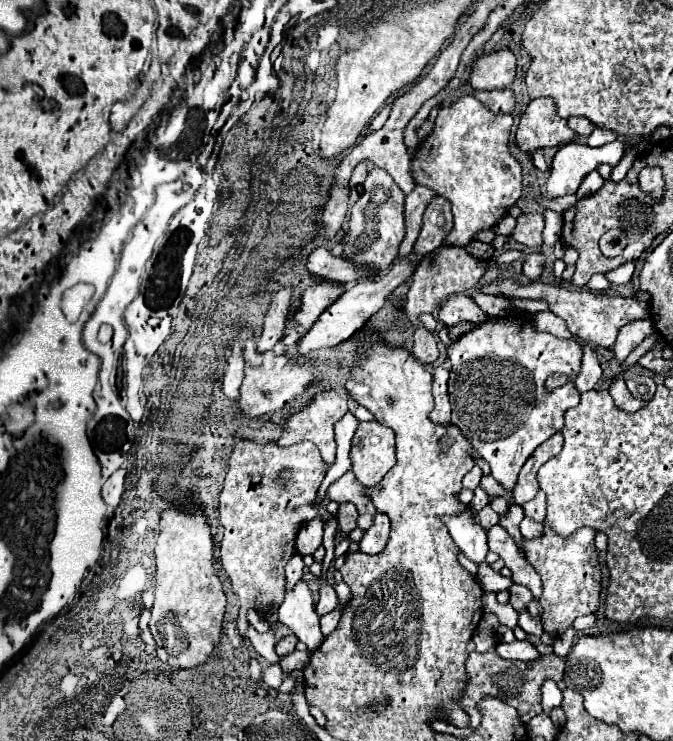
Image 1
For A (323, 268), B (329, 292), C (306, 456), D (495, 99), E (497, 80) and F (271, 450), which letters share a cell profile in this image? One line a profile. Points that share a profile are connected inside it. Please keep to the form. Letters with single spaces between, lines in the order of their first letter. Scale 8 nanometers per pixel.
A
B
C F
D
E

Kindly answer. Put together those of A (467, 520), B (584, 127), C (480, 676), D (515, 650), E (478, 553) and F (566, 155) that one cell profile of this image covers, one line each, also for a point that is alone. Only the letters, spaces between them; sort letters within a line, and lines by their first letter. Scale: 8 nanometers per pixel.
A E
B
C
D
F

